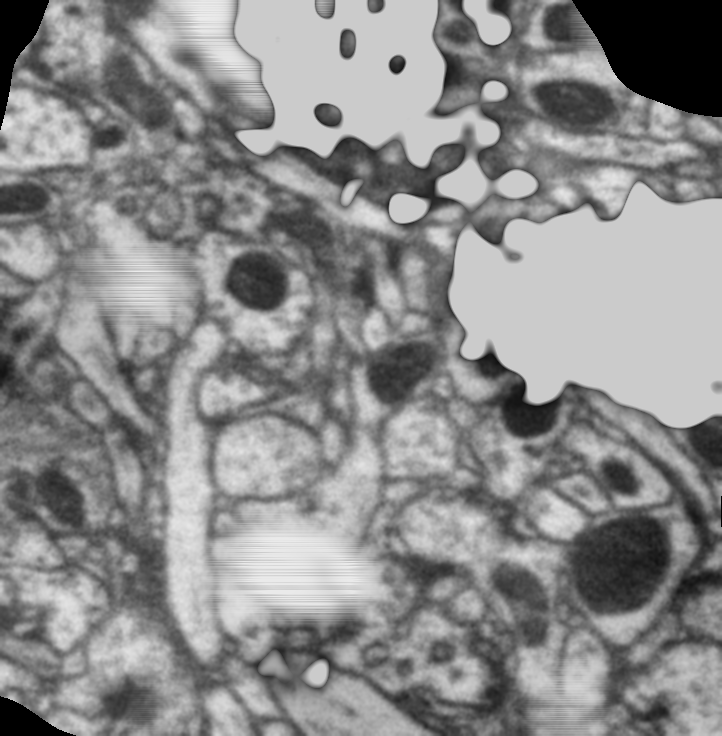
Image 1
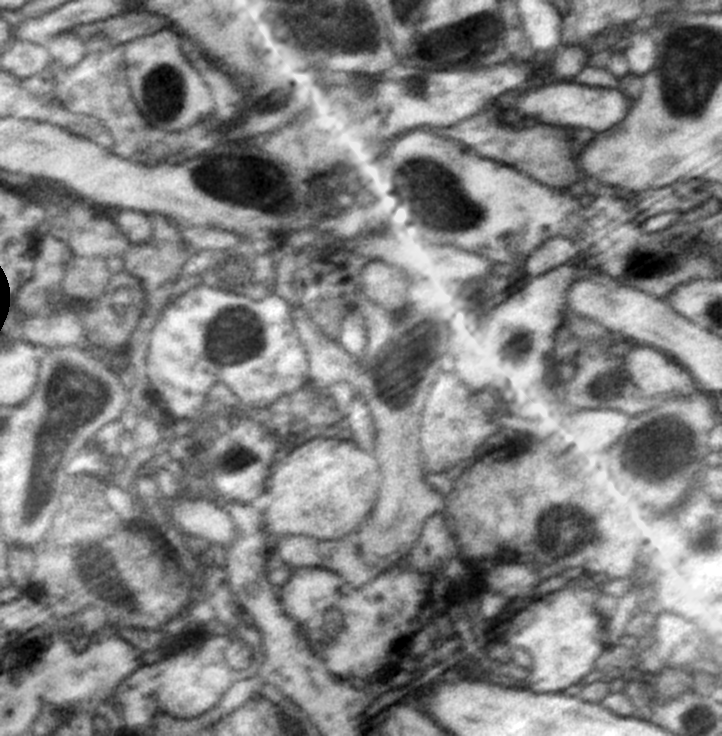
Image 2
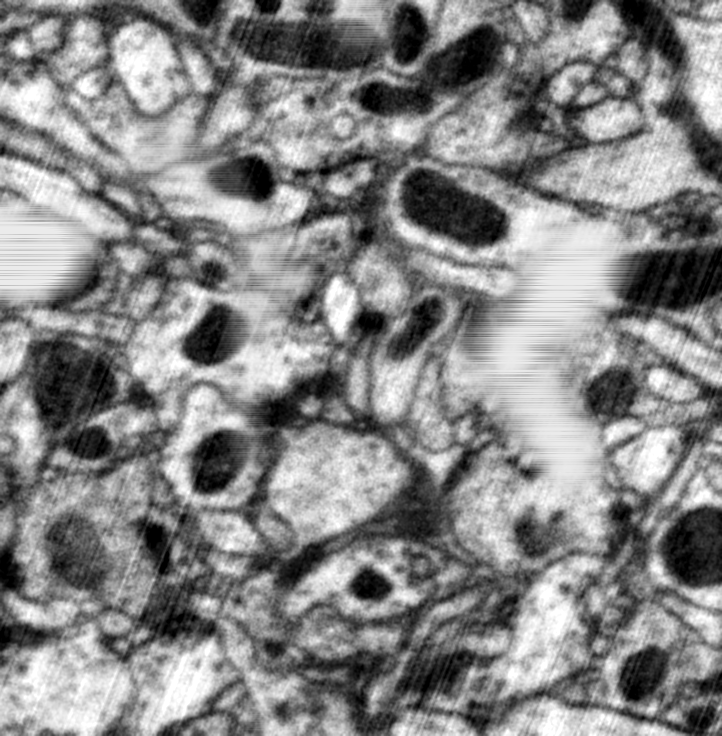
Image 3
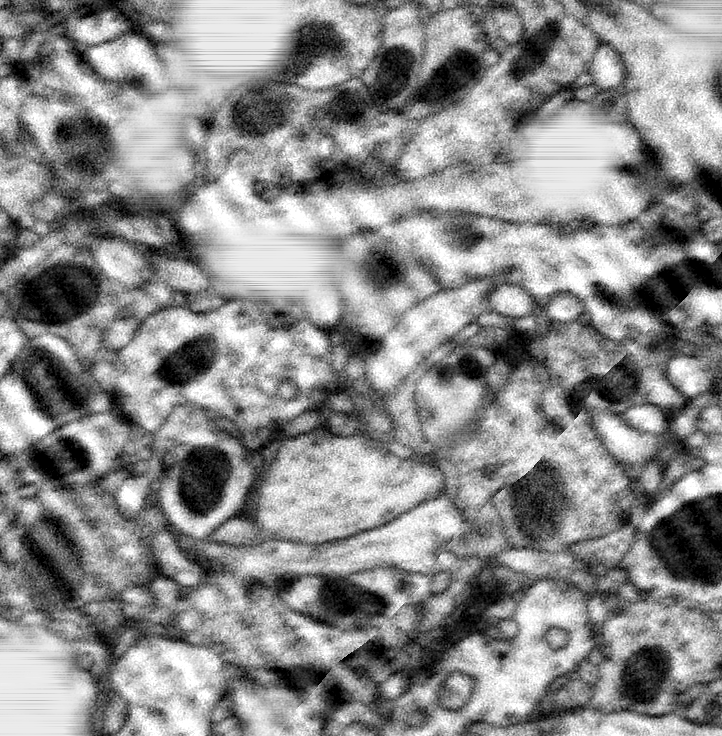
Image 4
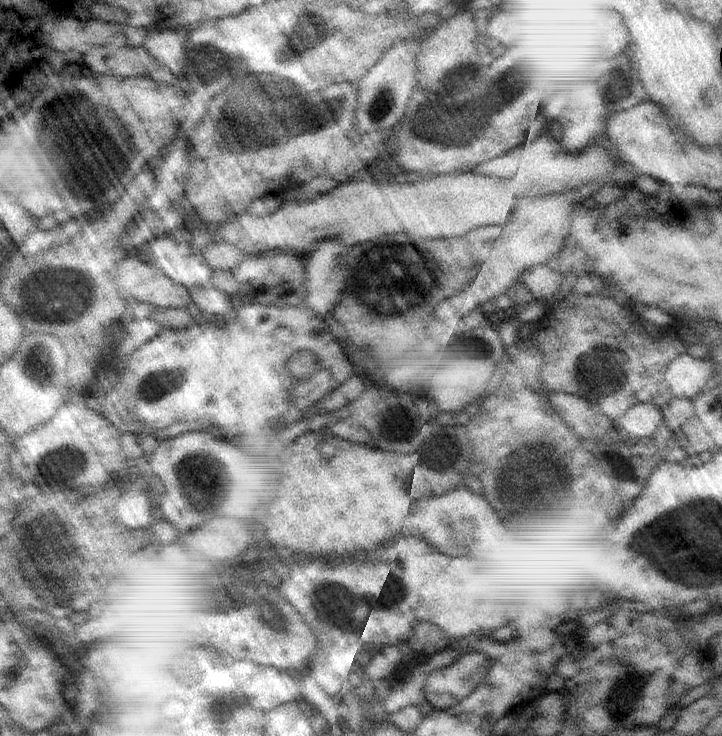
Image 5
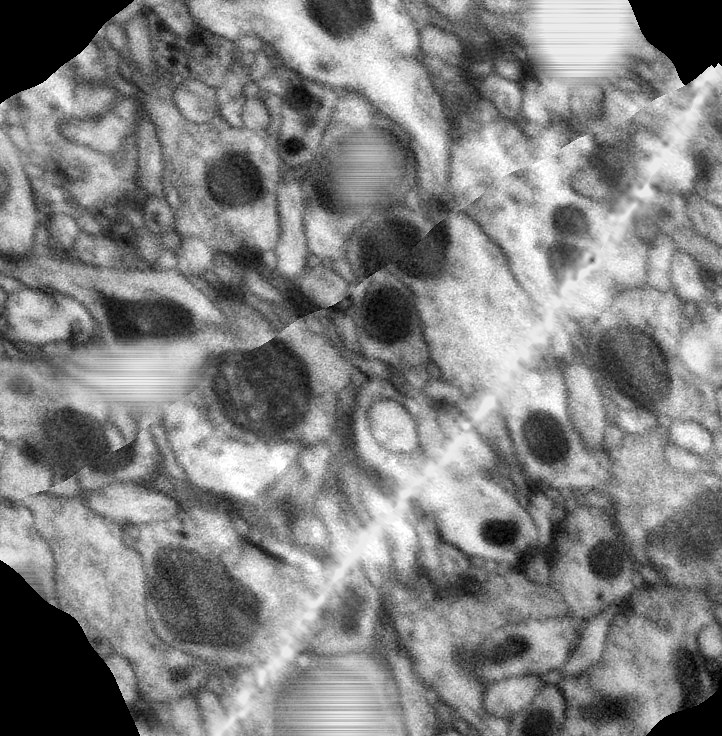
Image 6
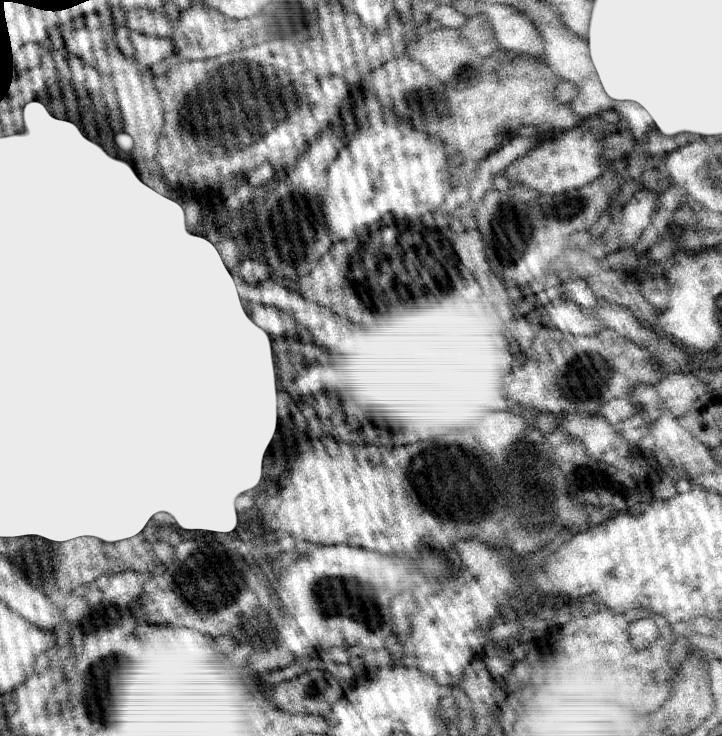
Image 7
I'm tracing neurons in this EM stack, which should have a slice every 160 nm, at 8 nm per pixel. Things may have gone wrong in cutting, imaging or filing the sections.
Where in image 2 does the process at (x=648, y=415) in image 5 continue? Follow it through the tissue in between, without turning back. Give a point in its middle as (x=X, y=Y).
(x=598, y=430)

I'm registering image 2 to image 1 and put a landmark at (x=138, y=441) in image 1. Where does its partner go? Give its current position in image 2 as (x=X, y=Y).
(x=186, y=525)

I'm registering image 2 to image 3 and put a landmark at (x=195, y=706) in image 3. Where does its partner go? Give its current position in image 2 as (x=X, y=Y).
(x=202, y=715)

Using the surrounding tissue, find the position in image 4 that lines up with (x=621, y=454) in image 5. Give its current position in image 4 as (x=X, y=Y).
(x=627, y=457)

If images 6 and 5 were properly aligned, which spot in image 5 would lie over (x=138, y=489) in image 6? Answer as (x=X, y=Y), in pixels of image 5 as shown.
(x=375, y=123)

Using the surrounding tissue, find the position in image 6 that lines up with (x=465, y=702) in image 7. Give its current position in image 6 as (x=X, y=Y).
(x=573, y=117)

